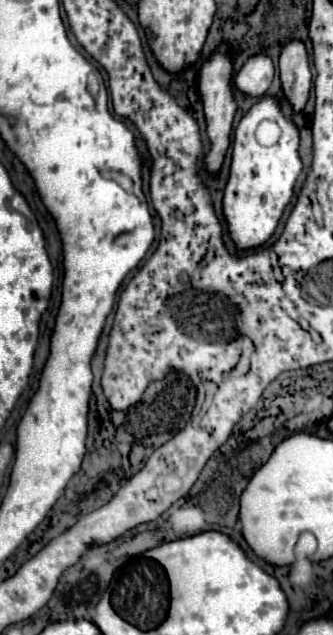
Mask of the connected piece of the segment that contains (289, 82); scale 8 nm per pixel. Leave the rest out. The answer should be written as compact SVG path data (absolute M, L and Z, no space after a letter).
M294 40L282 50L278 70L280 70L282 92L288 100L288 104L292 106L294 112L302 112L308 102L310 88L312 88L308 54L306 54L306 48L302 42Z

